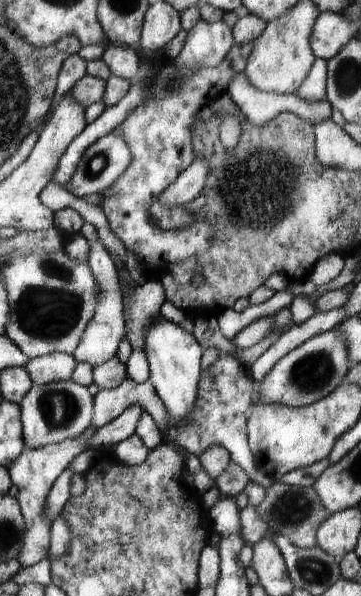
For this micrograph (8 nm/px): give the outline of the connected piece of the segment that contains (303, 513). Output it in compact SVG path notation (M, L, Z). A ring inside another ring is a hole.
M274 481L273 484L265 489L266 495L262 503L256 507L258 515L266 521L268 527L274 533L280 533L290 539L292 545L302 548L316 547L316 531L318 527L328 519L329 512L322 505L320 497L316 495L314 487L303 488L283 484L280 481Z

